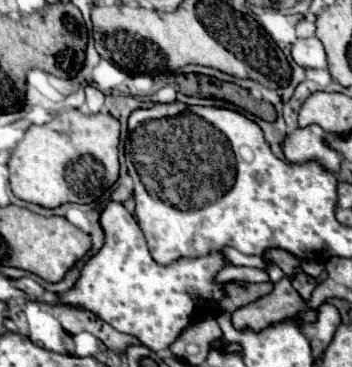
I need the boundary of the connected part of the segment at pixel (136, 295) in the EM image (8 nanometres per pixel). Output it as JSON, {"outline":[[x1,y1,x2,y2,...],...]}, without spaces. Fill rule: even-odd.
{"outline":[[109,203,103,209,101,227,105,231,103,249,87,261,77,285,59,295,59,303,85,307,117,331,135,335,149,349,165,351,177,337,177,331,199,315,195,309,199,299,223,297,221,285,213,281,215,273,225,265,219,253,209,253,199,259,179,259,169,267,153,263,143,231,121,203]]}

